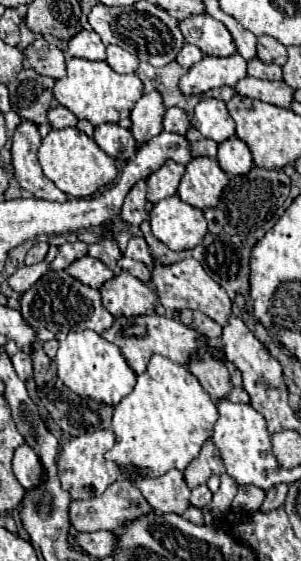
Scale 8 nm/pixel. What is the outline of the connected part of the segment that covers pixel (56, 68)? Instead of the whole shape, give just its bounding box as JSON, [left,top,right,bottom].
[23,37,65,79]

